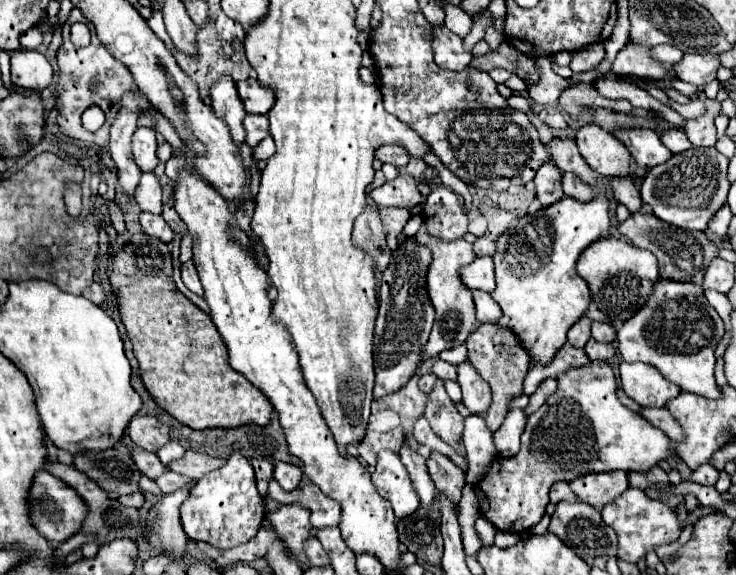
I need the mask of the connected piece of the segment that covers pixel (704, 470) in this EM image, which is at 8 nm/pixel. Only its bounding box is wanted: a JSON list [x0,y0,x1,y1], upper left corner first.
[691,464,719,486]

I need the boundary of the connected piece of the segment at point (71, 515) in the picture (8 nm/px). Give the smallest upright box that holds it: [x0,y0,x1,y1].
[29,470,87,544]

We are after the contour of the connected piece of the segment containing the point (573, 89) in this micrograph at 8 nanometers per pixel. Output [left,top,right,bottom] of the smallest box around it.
[559,82,609,118]

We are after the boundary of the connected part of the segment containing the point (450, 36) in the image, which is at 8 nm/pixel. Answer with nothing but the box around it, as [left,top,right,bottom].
[433,28,473,70]

